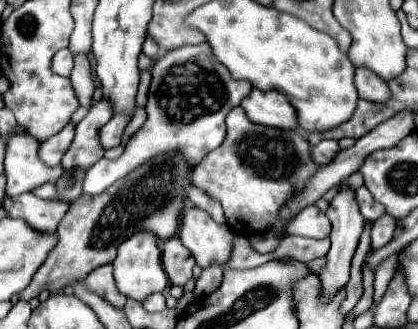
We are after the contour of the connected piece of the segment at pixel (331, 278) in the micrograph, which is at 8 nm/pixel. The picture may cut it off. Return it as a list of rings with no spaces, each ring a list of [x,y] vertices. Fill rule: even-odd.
[[[340,190],[336,194],[336,198],[330,202],[330,208],[328,208],[326,214],[328,214],[330,222],[332,222],[332,234],[330,234],[332,246],[330,246],[328,254],[324,256],[326,264],[322,266],[322,272],[318,272],[318,280],[322,284],[322,294],[324,296],[334,296],[334,292],[342,290],[344,284],[348,282],[348,278],[350,278],[350,260],[354,256],[354,250],[358,246],[358,238],[360,238],[360,234],[364,230],[366,220],[358,212],[358,204],[354,200],[354,192],[350,192],[350,190]]]

